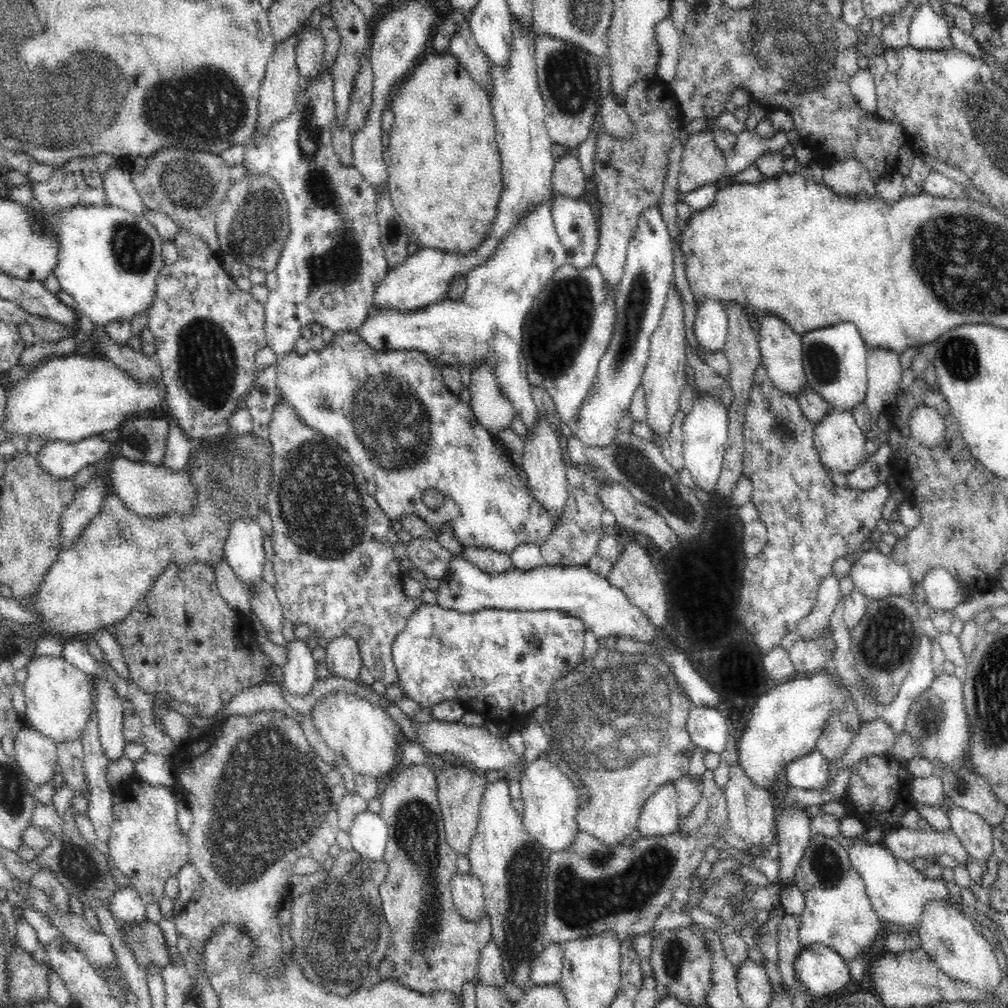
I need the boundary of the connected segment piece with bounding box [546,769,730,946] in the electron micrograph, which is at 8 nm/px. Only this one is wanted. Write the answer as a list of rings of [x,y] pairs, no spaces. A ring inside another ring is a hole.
[[[708,769],[701,777],[702,796],[693,811],[682,817],[680,829],[666,837],[640,837],[630,846],[614,842],[608,844],[592,834],[578,831],[570,846],[564,850],[552,850],[549,854],[548,912],[546,930],[554,944],[565,946],[574,940],[586,940],[598,934],[614,934],[620,944],[653,930],[660,913],[670,905],[674,890],[684,885],[691,871],[699,867],[707,846],[718,838],[724,838],[729,829],[727,800],[714,781],[714,772]]]

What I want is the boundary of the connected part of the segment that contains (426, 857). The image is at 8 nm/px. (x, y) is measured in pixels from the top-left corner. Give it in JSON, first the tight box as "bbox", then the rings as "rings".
{"bbox":[376,764,492,1006],"rings":[[[425,764],[412,765],[400,771],[388,786],[383,787],[379,814],[385,819],[389,834],[383,856],[389,870],[379,887],[379,896],[391,936],[387,954],[376,969],[381,979],[396,978],[410,990],[418,990],[422,994],[454,993],[454,997],[460,997],[463,1006],[462,986],[474,978],[482,948],[491,940],[492,927],[486,910],[483,918],[476,922],[465,921],[455,910],[450,880],[458,872],[457,853],[447,841],[436,790],[434,771]]]}

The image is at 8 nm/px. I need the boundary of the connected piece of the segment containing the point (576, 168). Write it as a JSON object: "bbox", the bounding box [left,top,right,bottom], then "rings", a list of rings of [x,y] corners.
{"bbox":[551,154,586,199],"rings":[[[578,154],[566,155],[555,161],[551,180],[553,194],[570,199],[582,199],[586,192],[586,180]]]}

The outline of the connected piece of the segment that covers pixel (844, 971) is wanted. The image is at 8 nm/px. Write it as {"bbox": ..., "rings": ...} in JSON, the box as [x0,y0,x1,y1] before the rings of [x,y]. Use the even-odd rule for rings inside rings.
{"bbox":[794,944,850,997],"rings":[[[824,944],[810,946],[809,949],[802,951],[794,960],[795,976],[798,975],[804,986],[813,996],[820,997],[829,993],[842,990],[846,984],[850,984],[850,970],[848,970],[848,961],[838,954],[837,951],[830,949]]]}

